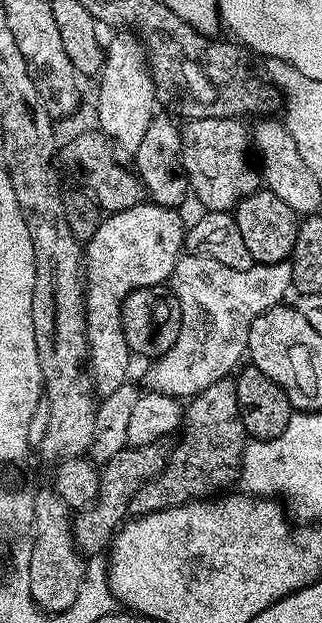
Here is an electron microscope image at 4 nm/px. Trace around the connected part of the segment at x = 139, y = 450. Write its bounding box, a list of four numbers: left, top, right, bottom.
[73,441,172,556]

